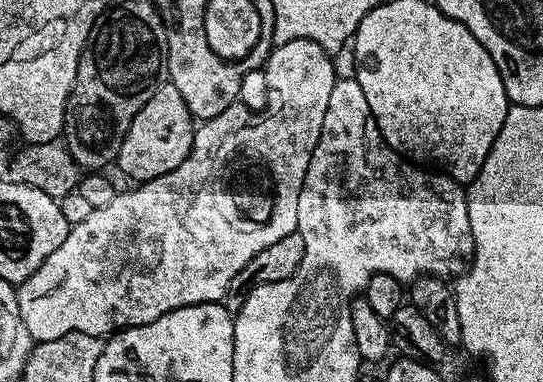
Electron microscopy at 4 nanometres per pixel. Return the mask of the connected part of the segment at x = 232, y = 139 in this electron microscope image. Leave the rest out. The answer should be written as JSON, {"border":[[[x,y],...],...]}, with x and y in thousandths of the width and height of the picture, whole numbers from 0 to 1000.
{"border":[[[545,105],[530,110],[529,115],[510,120],[510,144],[503,149],[501,168],[508,175],[492,194],[490,209],[499,220],[505,233],[492,246],[494,262],[490,285],[484,293],[466,293],[457,275],[446,272],[448,267],[433,267],[422,272],[405,298],[398,298],[398,309],[389,314],[374,314],[363,327],[357,351],[357,380],[350,387],[346,414],[339,414],[339,424],[331,424],[331,435],[324,445],[317,445],[309,455],[302,455],[295,466],[280,466],[267,476],[256,479],[247,487],[241,503],[219,500],[215,513],[210,516],[206,529],[201,529],[199,539],[192,539],[188,547],[171,547],[171,555],[157,571],[155,581],[134,589],[125,613],[125,623],[118,634],[110,634],[110,644],[103,654],[96,654],[96,665],[88,665],[88,675],[81,688],[61,712],[48,736],[31,746],[29,762],[33,767],[33,798],[37,801],[37,827],[44,832],[44,853],[52,853],[52,874],[63,887],[64,895],[76,895],[81,890],[101,890],[110,885],[118,874],[127,869],[153,869],[155,874],[169,874],[171,880],[184,880],[190,885],[201,882],[212,864],[223,864],[228,859],[249,859],[250,853],[265,853],[273,843],[287,843],[287,832],[295,832],[302,822],[309,822],[317,812],[326,806],[337,806],[339,801],[354,801],[355,796],[392,796],[407,788],[411,777],[424,762],[424,741],[427,728],[435,728],[435,717],[442,717],[442,707],[449,707],[449,696],[457,686],[464,686],[464,675],[471,675],[471,665],[479,665],[479,654],[486,654],[494,644],[501,644],[501,634],[516,634],[516,623],[523,623],[530,613],[538,613],[549,602],[549,531],[552,529],[552,497],[560,487],[560,455],[567,445],[567,424],[575,414],[575,393],[582,393],[582,372],[589,372],[589,340],[597,330],[597,298],[604,298],[604,257],[611,249],[611,225],[619,207],[619,191],[615,191],[617,162],[611,147],[599,136],[582,110],[575,105]]]}

